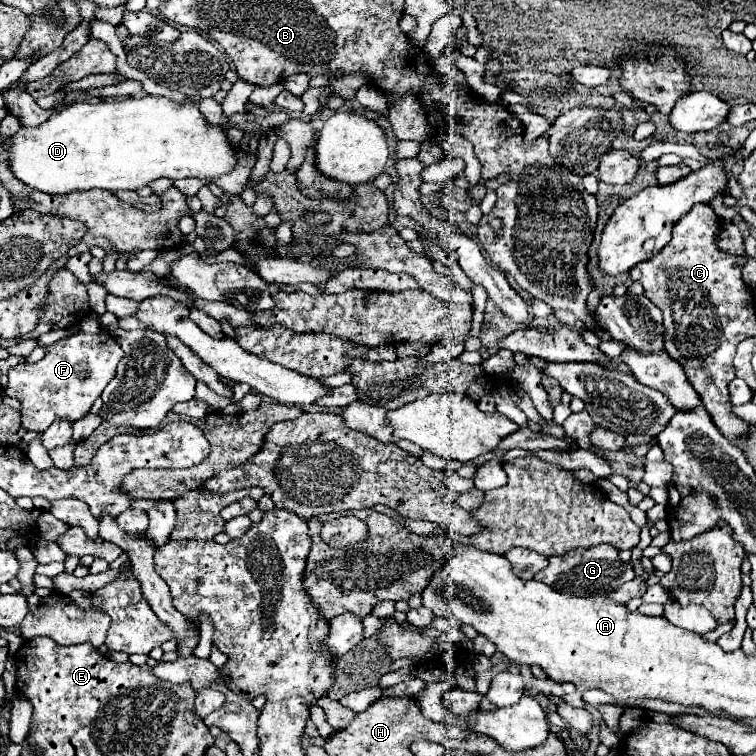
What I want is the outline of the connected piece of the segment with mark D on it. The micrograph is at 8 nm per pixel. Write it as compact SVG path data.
M147 96L147 98L131 98L121 102L99 102L87 104L77 102L61 112L55 112L45 124L25 126L17 134L11 136L9 166L17 180L35 188L39 192L51 196L65 196L69 192L83 190L137 190L147 186L155 178L205 178L213 180L225 172L229 172L235 162L235 150L227 142L225 130L209 128L201 112L191 104L179 104L163 96Z

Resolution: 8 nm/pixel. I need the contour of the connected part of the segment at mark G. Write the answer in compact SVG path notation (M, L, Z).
M599 544L593 548L573 548L565 556L551 556L549 566L537 572L535 580L553 586L557 592L573 596L599 596L617 590L621 584L633 580L633 568L629 562L621 562L619 550L611 544Z

